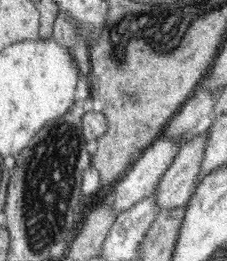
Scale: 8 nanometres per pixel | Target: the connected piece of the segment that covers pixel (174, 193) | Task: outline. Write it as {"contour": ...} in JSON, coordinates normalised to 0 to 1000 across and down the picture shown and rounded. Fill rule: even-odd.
{"contour":[[[899,502],[828,544],[811,544],[793,582],[767,598],[767,621],[705,682],[670,755],[687,755],[687,785],[705,805],[758,805],[802,789],[872,720],[872,659],[890,628],[890,598],[907,590],[925,510]]]}

